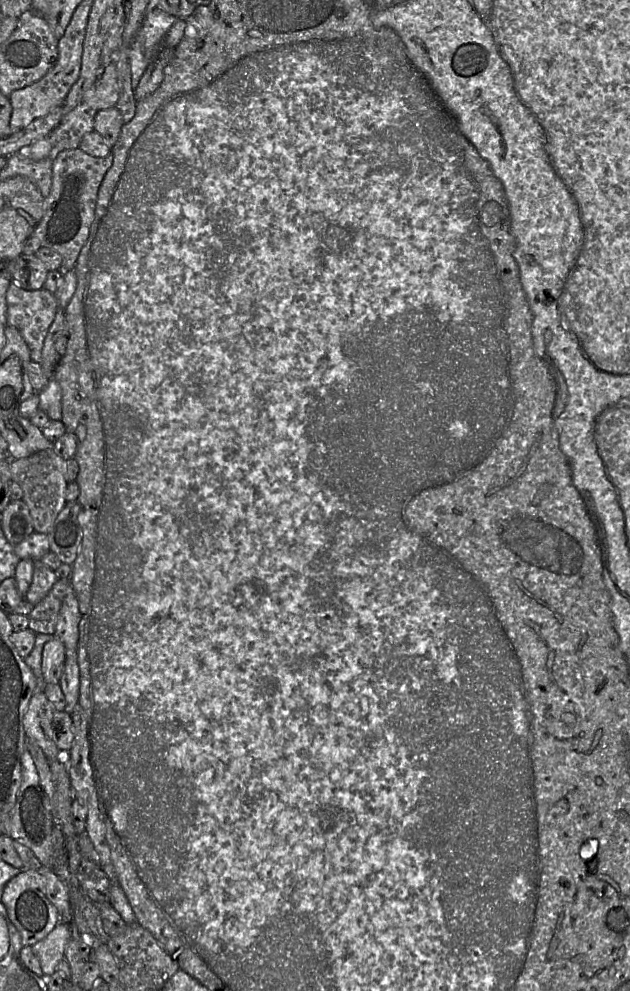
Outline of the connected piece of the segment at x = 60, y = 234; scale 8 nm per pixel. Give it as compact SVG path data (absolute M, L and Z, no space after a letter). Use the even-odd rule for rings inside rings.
M80 148L64 150L54 156L51 191L44 198L43 216L31 236L38 238L41 246L53 249L62 256L63 270L75 269L94 220L100 185L112 163L112 153L106 157L94 157Z

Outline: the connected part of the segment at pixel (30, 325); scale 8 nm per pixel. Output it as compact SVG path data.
M12 280L6 293L6 303L7 325L19 330L30 349L32 361L40 363L42 361L42 349L46 335L58 310L56 295L45 288L25 290Z

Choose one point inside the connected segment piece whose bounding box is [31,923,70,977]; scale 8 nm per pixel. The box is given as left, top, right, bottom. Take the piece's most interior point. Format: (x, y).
(50, 951)

